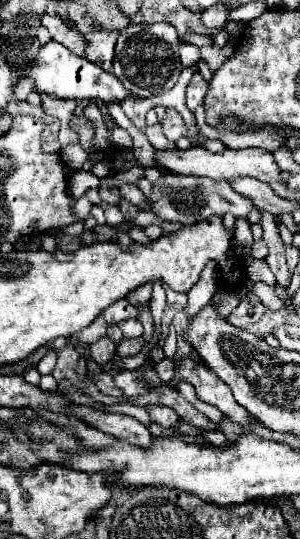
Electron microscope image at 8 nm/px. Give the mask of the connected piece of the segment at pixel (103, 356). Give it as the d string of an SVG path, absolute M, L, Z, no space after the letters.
M98 341L90 346L92 360L97 364L106 364L116 352L116 344L113 341Z

